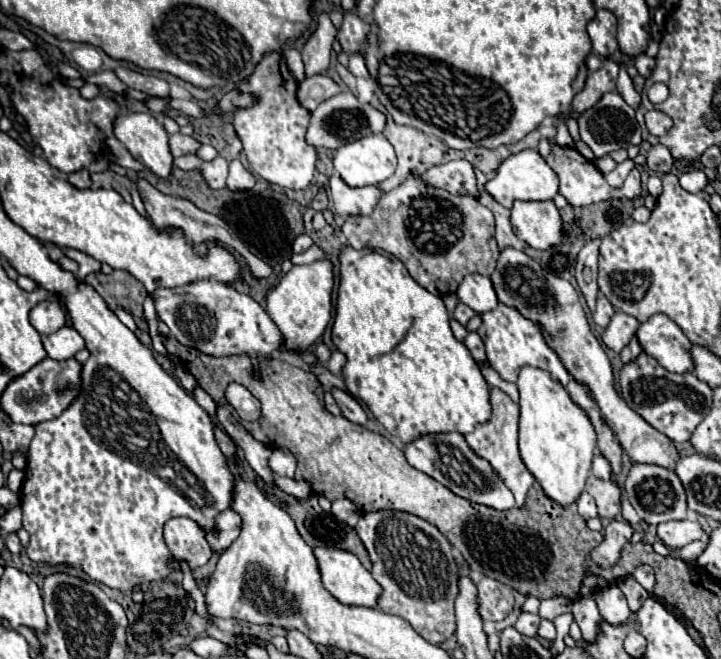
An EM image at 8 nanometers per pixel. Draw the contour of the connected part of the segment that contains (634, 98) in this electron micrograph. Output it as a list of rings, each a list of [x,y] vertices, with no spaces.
[[[631,59],[620,66],[616,89],[630,106],[637,109],[641,103],[641,96],[634,89],[632,79],[627,73],[627,67],[630,63]]]

